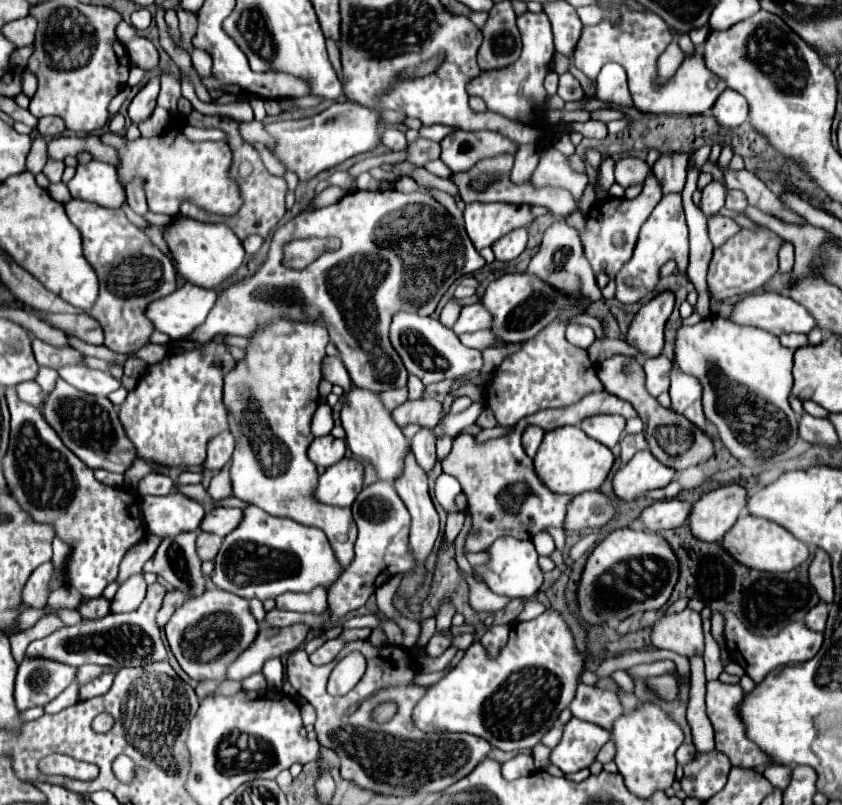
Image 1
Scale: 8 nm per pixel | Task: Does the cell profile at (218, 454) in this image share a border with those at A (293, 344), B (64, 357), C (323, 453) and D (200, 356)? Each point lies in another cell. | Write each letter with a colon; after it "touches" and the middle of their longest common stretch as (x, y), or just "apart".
A: touches (233, 444)
B: apart
C: apart
D: touches (208, 443)

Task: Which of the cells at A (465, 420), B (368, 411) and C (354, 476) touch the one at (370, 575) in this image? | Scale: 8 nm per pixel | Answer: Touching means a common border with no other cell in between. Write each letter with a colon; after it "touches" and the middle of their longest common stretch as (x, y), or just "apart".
A: apart
B: touches (384, 480)
C: touches (356, 496)

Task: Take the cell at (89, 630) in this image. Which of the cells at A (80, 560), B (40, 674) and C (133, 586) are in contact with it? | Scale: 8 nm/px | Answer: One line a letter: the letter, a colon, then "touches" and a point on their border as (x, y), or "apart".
A: apart
B: touches (52, 658)
C: touches (135, 608)

